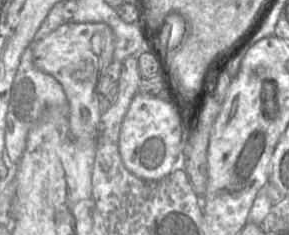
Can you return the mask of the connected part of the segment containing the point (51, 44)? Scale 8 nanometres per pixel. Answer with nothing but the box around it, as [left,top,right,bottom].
[31,22,114,144]

